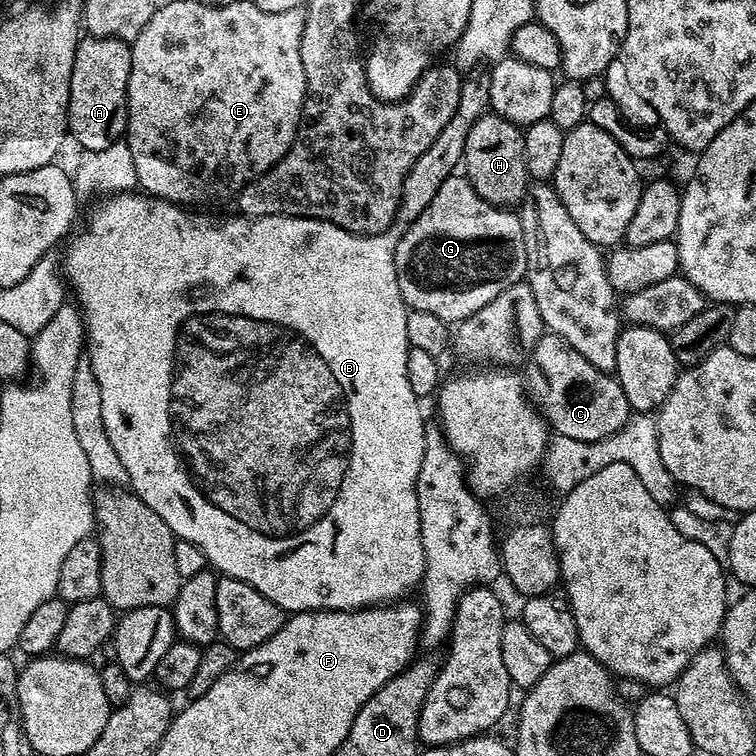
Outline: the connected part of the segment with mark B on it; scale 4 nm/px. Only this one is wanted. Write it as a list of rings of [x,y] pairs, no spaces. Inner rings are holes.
[[[131,190],[131,191],[126,191],[126,192],[117,192],[117,193],[115,193],[115,194],[113,194],[113,195],[105,195],[105,196],[104,196],[104,197],[103,197],[103,199],[101,199],[101,200],[100,200],[100,201],[99,201],[99,202],[101,202],[101,204],[96,204],[96,205],[94,205],[94,206],[93,206],[93,208],[92,208],[92,213],[90,213],[90,214],[89,214],[89,216],[88,216],[88,221],[86,221],[86,222],[85,222],[85,224],[84,224],[84,229],[82,229],[82,230],[81,230],[81,232],[80,232],[80,233],[78,233],[78,232],[79,232],[79,231],[77,231],[77,232],[76,232],[76,233],[75,233],[75,235],[73,235],[73,236],[72,236],[72,237],[71,237],[71,239],[69,239],[69,240],[68,240],[68,241],[67,241],[67,244],[68,244],[68,243],[69,243],[69,244],[68,244],[68,249],[66,249],[66,250],[65,250],[65,252],[64,252],[64,254],[63,254],[63,253],[62,253],[62,272],[63,272],[63,275],[64,275],[64,276],[65,276],[65,277],[66,277],[66,280],[67,280],[67,283],[68,283],[68,284],[69,284],[69,285],[70,285],[70,288],[71,288],[71,284],[70,284],[70,283],[72,283],[72,288],[73,288],[73,290],[74,290],[74,291],[76,291],[76,297],[74,297],[74,300],[75,300],[75,303],[76,303],[76,304],[77,304],[77,305],[78,305],[78,307],[79,307],[79,310],[80,310],[80,314],[81,314],[81,316],[83,316],[83,318],[84,318],[84,331],[85,331],[85,333],[86,333],[86,351],[87,351],[87,352],[88,352],[88,354],[89,354],[89,356],[90,356],[90,366],[92,366],[92,367],[93,367],[93,372],[94,372],[94,377],[96,377],[96,379],[97,379],[97,380],[98,380],[98,387],[99,387],[99,389],[100,389],[100,390],[101,390],[101,396],[102,396],[102,426],[104,426],[104,427],[105,427],[105,430],[106,430],[106,435],[107,435],[107,437],[108,437],[108,438],[109,438],[109,440],[110,440],[110,444],[111,444],[111,446],[114,446],[114,451],[115,451],[115,453],[116,453],[116,454],[118,454],[118,459],[119,459],[119,461],[121,461],[121,462],[122,462],[122,465],[123,465],[123,466],[125,466],[125,468],[126,468],[126,474],[128,474],[128,475],[129,475],[129,485],[130,485],[130,488],[131,488],[131,491],[133,491],[133,492],[135,492],[135,493],[136,493],[136,495],[138,495],[138,496],[140,496],[140,497],[141,497],[141,498],[142,498],[142,502],[146,502],[146,506],[150,506],[150,510],[154,510],[154,514],[158,514],[158,518],[162,518],[162,522],[166,522],[166,526],[170,526],[170,530],[171,530],[171,531],[172,531],[172,534],[173,534],[173,536],[175,536],[175,537],[177,537],[177,538],[179,538],[179,539],[182,539],[182,540],[185,540],[185,541],[186,541],[186,542],[194,542],[194,546],[198,546],[198,547],[199,547],[199,548],[200,548],[200,549],[201,549],[201,550],[202,550],[202,554],[203,554],[203,555],[204,555],[204,559],[205,559],[205,561],[207,561],[207,563],[208,563],[208,564],[209,564],[209,565],[211,565],[211,567],[212,567],[212,568],[213,568],[213,569],[215,569],[215,571],[216,571],[216,572],[217,572],[217,573],[220,573],[220,574],[223,574],[223,575],[226,575],[226,576],[233,576],[233,577],[234,577],[234,578],[238,578],[238,579],[239,579],[239,580],[241,580],[241,581],[242,581],[242,582],[246,582],[246,583],[247,583],[247,584],[249,584],[249,585],[250,585],[250,586],[254,586],[254,590],[258,590],[258,591],[259,591],[259,592],[261,592],[261,593],[262,593],[262,594],[266,594],[266,598],[270,598],[270,602],[274,602],[274,603],[275,603],[275,604],[276,604],[276,605],[278,605],[278,607],[280,607],[280,609],[282,609],[282,611],[284,611],[284,613],[285,613],[285,614],[295,614],[295,613],[297,613],[297,612],[351,612],[351,611],[353,611],[353,610],[359,610],[359,609],[362,609],[362,608],[371,608],[371,607],[373,607],[373,606],[383,606],[383,605],[385,605],[385,604],[387,604],[387,603],[389,603],[389,602],[396,602],[396,601],[399,601],[399,600],[400,600],[400,599],[401,599],[401,598],[404,598],[404,597],[407,597],[407,596],[404,596],[404,595],[406,595],[406,594],[407,594],[407,592],[412,592],[412,591],[414,591],[414,590],[415,590],[415,588],[416,588],[416,591],[417,591],[417,589],[419,589],[419,588],[420,588],[420,587],[421,587],[421,584],[422,584],[422,581],[423,581],[423,578],[424,578],[424,569],[425,569],[425,566],[424,566],[424,547],[423,547],[423,546],[422,546],[422,534],[421,534],[421,533],[420,533],[420,515],[419,515],[419,514],[418,514],[418,494],[417,494],[417,493],[416,493],[416,483],[417,483],[417,482],[418,482],[418,472],[419,472],[419,471],[420,471],[420,470],[422,470],[422,458],[423,458],[423,457],[424,457],[424,430],[425,430],[425,427],[426,427],[426,421],[424,421],[424,416],[423,416],[423,414],[422,414],[422,413],[420,413],[420,404],[421,404],[421,401],[420,401],[420,400],[419,400],[419,399],[418,399],[418,397],[416,397],[416,395],[415,395],[415,394],[414,394],[414,390],[410,390],[410,381],[408,381],[408,380],[407,380],[407,378],[406,378],[406,354],[407,354],[407,353],[408,353],[408,350],[409,350],[409,346],[408,346],[408,339],[407,339],[407,338],[406,338],[406,314],[407,314],[407,313],[408,313],[408,311],[409,311],[409,310],[410,310],[410,309],[409,309],[409,307],[408,307],[408,305],[407,305],[407,304],[405,304],[405,303],[404,303],[404,299],[403,299],[403,298],[402,298],[402,290],[398,290],[398,274],[397,274],[397,273],[396,273],[396,247],[397,247],[397,246],[398,246],[398,242],[399,242],[399,241],[400,241],[400,240],[401,240],[401,238],[403,238],[403,237],[404,237],[404,228],[403,228],[403,227],[400,227],[400,226],[393,226],[393,227],[391,227],[391,228],[388,228],[388,229],[387,229],[387,230],[385,230],[385,231],[384,231],[384,232],[379,232],[379,233],[378,233],[378,234],[374,234],[374,235],[373,235],[373,236],[359,236],[359,235],[358,235],[358,234],[354,234],[354,233],[353,233],[353,232],[347,232],[347,231],[346,231],[346,230],[342,230],[342,229],[341,229],[341,228],[339,228],[339,227],[338,227],[338,226],[334,226],[334,225],[333,225],[333,224],[331,224],[331,223],[330,223],[330,222],[326,222],[326,221],[325,221],[325,220],[311,220],[311,219],[310,219],[310,218],[306,218],[306,217],[305,217],[305,216],[242,216],[242,215],[239,215],[239,214],[233,214],[233,216],[203,216],[203,214],[202,214],[202,213],[200,213],[200,212],[203,212],[203,211],[200,211],[200,210],[189,210],[189,209],[188,209],[188,208],[187,208],[187,207],[184,207],[184,206],[181,206],[181,205],[178,205],[178,204],[171,204],[171,202],[170,202],[170,201],[169,201],[169,200],[160,200],[160,199],[158,199],[158,198],[157,198],[157,197],[156,197],[156,196],[149,196],[149,195],[147,195],[147,194],[145,194],[145,193],[144,193],[144,192],[143,192],[143,191],[140,191],[140,190]]]

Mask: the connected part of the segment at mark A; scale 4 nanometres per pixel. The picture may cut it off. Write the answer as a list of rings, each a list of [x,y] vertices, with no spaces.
[[[85,35],[74,54],[74,70],[70,74],[70,102],[68,103],[68,132],[86,151],[106,149],[121,139],[128,130],[128,83],[132,50],[127,40]]]

